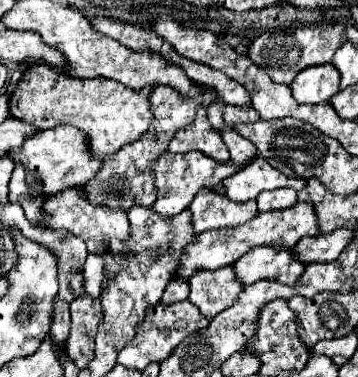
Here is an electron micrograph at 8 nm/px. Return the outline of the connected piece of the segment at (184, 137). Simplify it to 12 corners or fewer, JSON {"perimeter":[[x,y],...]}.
{"perimeter":[[205,106],[195,122],[179,128],[171,154],[201,150],[217,162],[229,160],[221,134],[211,126]]}

